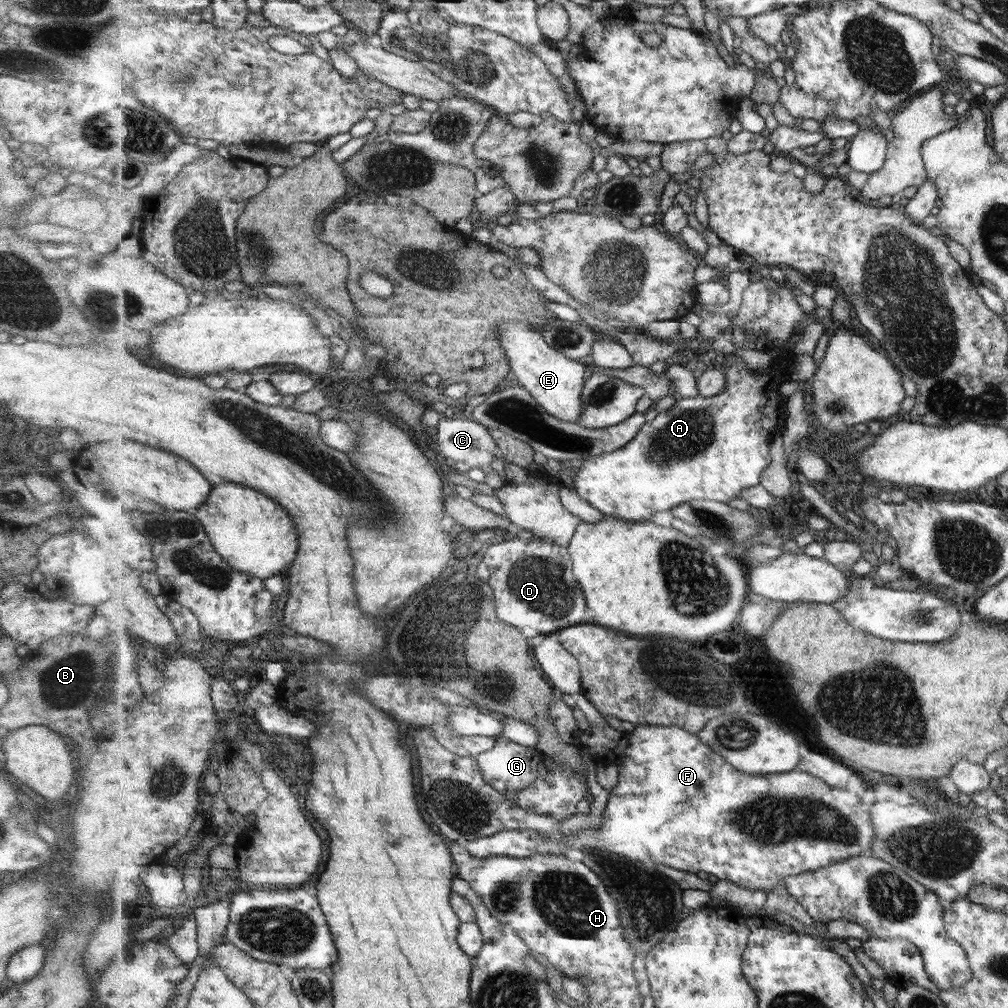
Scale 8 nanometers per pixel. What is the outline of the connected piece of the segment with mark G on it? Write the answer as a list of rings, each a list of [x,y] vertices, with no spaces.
[[[501,736],[497,739],[496,747],[480,754],[477,761],[484,779],[505,797],[513,799],[520,790],[531,786],[537,780],[540,766],[545,759],[546,756],[537,747],[525,746]]]

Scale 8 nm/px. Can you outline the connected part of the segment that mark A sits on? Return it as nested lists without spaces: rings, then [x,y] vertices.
[[[730,355],[722,366],[726,369],[727,377],[727,388],[725,388],[725,392],[721,392],[717,396],[709,396],[709,398],[699,396],[697,398],[677,400],[671,408],[663,409],[656,415],[655,419],[647,421],[639,431],[639,434],[623,448],[602,456],[589,458],[589,460],[583,462],[582,467],[576,471],[577,475],[573,489],[576,489],[581,499],[584,499],[603,514],[616,514],[629,521],[641,522],[648,521],[657,512],[663,512],[663,510],[671,511],[675,507],[691,502],[692,500],[726,503],[733,498],[739,497],[745,489],[761,485],[763,474],[772,464],[772,440],[776,438],[779,429],[782,430],[783,426],[785,426],[785,420],[787,420],[787,412],[785,412],[786,402],[783,394],[781,394],[781,390],[779,390],[779,385],[783,383],[783,378],[781,377],[788,370],[787,367],[792,365],[793,360],[777,360],[777,363],[772,363],[767,368],[755,368],[755,370],[751,370],[751,366],[743,358]]]

